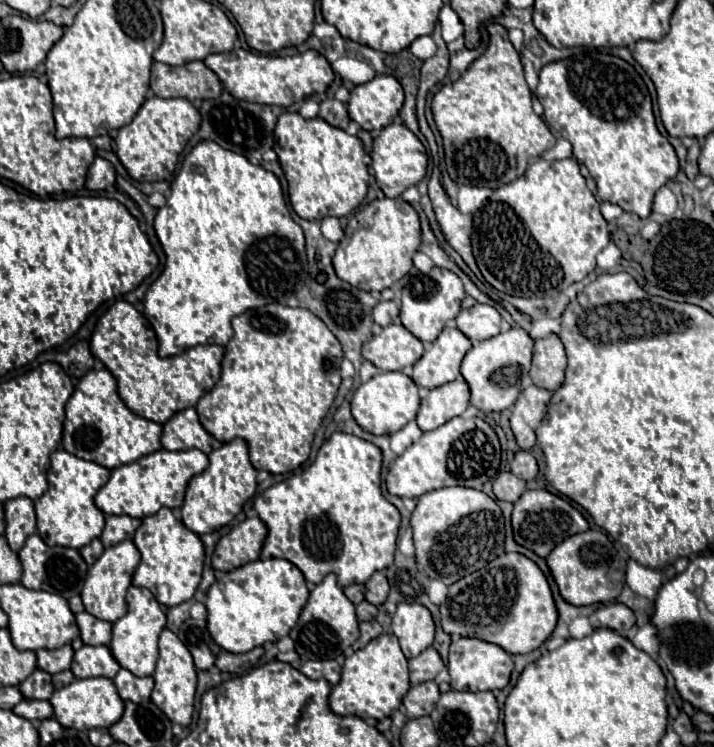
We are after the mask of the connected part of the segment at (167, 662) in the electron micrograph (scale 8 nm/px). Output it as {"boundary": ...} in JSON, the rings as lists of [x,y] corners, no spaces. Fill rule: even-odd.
{"boundary":[[[168,628],[160,634],[158,646],[160,646],[160,658],[158,658],[158,666],[154,672],[156,684],[152,690],[152,702],[170,718],[170,722],[180,724],[180,726],[190,726],[192,714],[194,714],[194,694],[196,694],[196,684],[198,684],[192,654],[180,642],[180,638]]]}

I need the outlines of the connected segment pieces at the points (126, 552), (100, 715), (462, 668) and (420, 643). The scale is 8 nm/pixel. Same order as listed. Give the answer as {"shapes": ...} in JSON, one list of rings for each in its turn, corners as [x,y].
{"shapes":[[[[124,540],[116,546],[106,548],[104,554],[90,566],[82,594],[80,594],[86,610],[92,616],[96,616],[100,620],[108,620],[108,622],[116,622],[120,616],[124,616],[124,612],[128,610],[126,590],[132,584],[132,576],[134,576],[134,570],[138,564],[140,564],[140,552],[132,540]]],[[[86,678],[86,680],[74,680],[72,684],[64,686],[62,690],[56,690],[50,698],[50,704],[54,706],[54,716],[64,728],[76,728],[76,730],[92,730],[92,728],[108,728],[116,720],[120,720],[124,712],[124,700],[116,692],[116,686],[110,678]]],[[[456,638],[450,644],[450,656],[448,656],[448,670],[452,676],[452,688],[454,690],[470,690],[470,692],[480,692],[480,690],[500,690],[508,686],[510,674],[514,670],[512,656],[492,644],[484,642],[478,638]]],[[[400,604],[392,618],[392,632],[400,640],[406,658],[418,656],[434,642],[434,618],[422,604]]]]}

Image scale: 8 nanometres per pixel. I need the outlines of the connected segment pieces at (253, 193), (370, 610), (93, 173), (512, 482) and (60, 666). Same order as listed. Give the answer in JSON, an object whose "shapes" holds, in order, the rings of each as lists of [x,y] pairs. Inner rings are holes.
{"shapes":[[[[200,142],[192,148],[190,154],[186,154],[180,172],[176,174],[172,188],[170,188],[170,196],[166,200],[166,206],[158,208],[158,214],[154,218],[154,228],[156,234],[162,242],[162,248],[166,252],[166,266],[164,272],[160,274],[160,278],[148,288],[146,296],[144,296],[144,316],[146,320],[152,324],[156,336],[158,336],[158,354],[160,356],[174,356],[180,354],[192,346],[198,344],[220,344],[226,346],[228,340],[232,338],[232,318],[250,310],[250,308],[260,308],[272,302],[278,304],[288,304],[288,300],[304,286],[304,280],[308,276],[308,262],[306,262],[306,248],[304,248],[304,232],[302,228],[292,220],[286,200],[284,200],[284,192],[280,186],[280,180],[276,178],[276,174],[272,174],[270,170],[262,168],[260,164],[252,164],[248,158],[232,152],[232,150],[224,150],[220,148],[216,142]]],[[[364,600],[364,602],[360,602],[360,604],[356,606],[356,614],[358,614],[358,620],[372,620],[372,618],[376,618],[378,608]]],[[[96,158],[94,164],[88,170],[86,188],[90,188],[90,190],[104,190],[104,188],[112,186],[114,182],[116,182],[114,166],[108,160],[104,160],[104,158]]],[[[502,472],[494,482],[494,494],[498,500],[516,502],[526,490],[526,480],[516,478],[512,472]]],[[[66,644],[64,648],[56,648],[56,650],[38,650],[36,656],[38,656],[38,668],[44,670],[44,672],[50,672],[50,674],[58,674],[62,670],[68,670],[70,664],[72,664],[72,646]]]]}

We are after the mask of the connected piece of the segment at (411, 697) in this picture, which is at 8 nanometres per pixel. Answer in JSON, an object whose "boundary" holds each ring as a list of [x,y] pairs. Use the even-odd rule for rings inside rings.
{"boundary":[[[434,680],[412,686],[408,690],[408,694],[404,696],[406,716],[408,718],[418,718],[418,716],[430,714],[438,698],[440,698],[440,690],[438,690],[438,684]]]}

